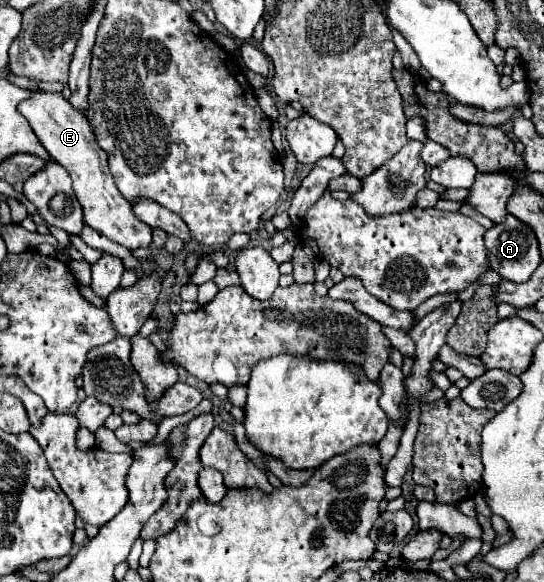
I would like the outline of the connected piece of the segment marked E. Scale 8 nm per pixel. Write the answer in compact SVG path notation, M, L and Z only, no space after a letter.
M33 92L33 98L21 102L19 112L29 120L33 132L37 134L49 156L69 172L77 200L83 206L85 224L129 250L151 246L151 228L131 214L131 202L125 200L117 190L107 166L107 154L99 148L87 118L83 114L77 114L77 110L69 106L61 92Z

